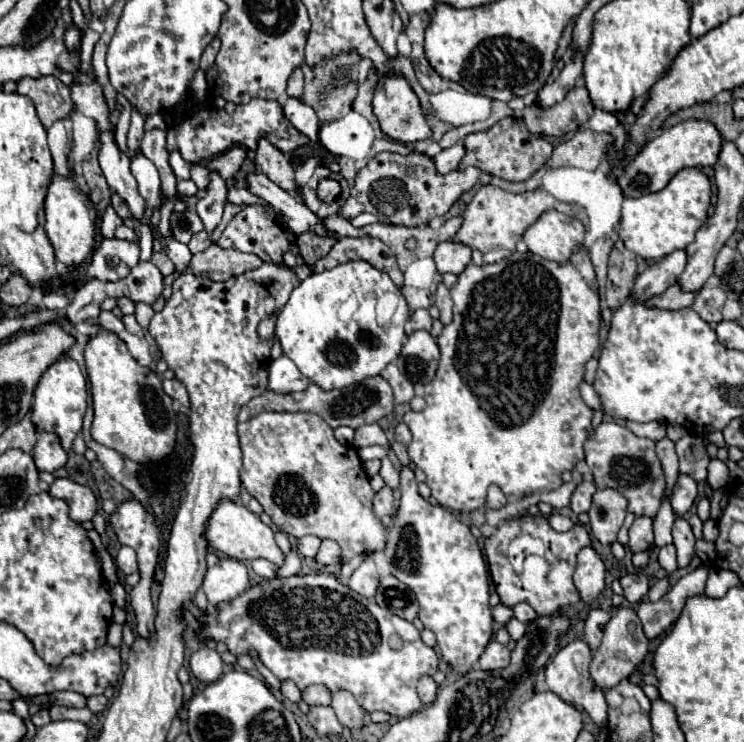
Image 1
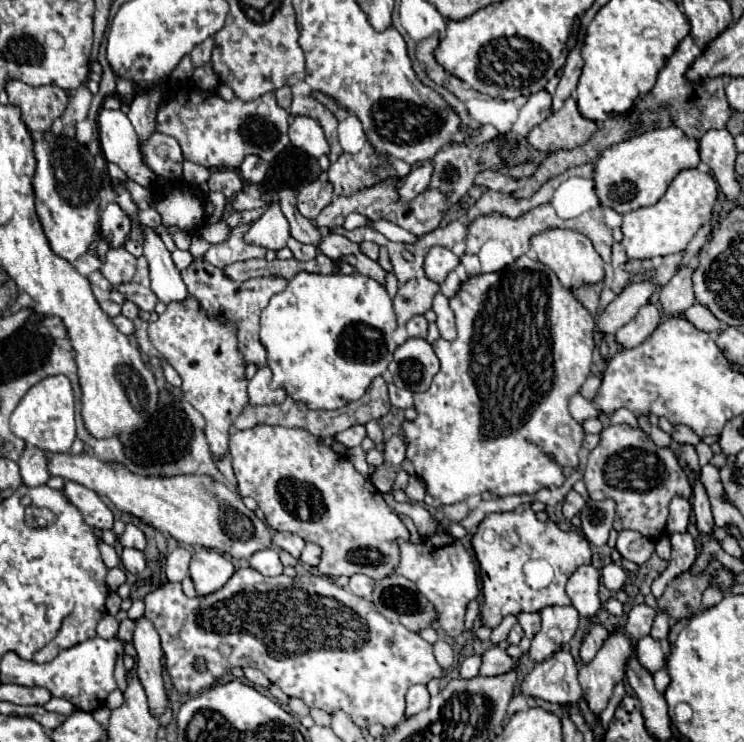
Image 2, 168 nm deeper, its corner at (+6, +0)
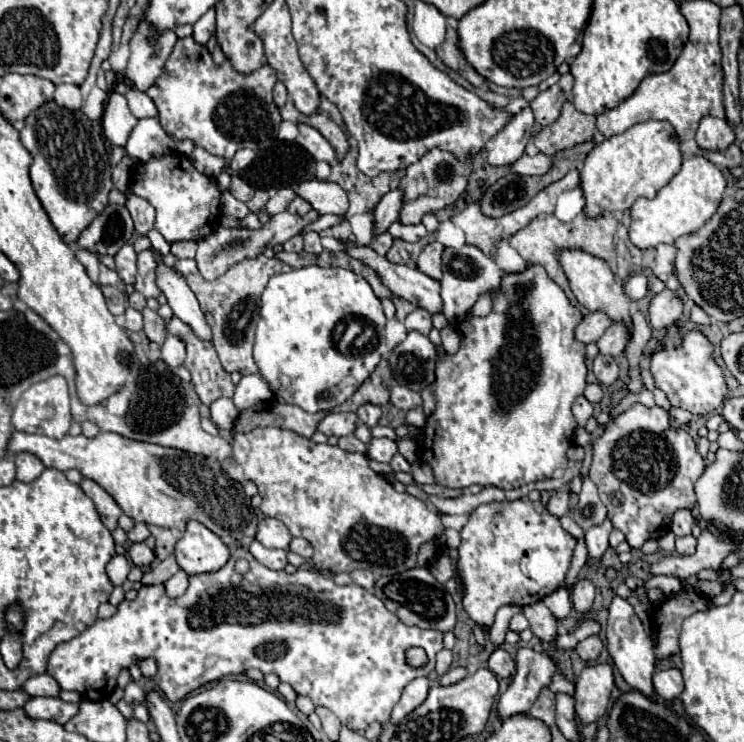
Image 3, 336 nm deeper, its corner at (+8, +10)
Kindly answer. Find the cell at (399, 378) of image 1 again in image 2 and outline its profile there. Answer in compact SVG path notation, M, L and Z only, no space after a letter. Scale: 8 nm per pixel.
M389 382L389 398L395 408L411 408L413 406L413 394L409 390L397 388L393 382Z

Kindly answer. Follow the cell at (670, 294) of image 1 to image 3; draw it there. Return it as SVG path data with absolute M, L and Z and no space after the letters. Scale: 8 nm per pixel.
M611 324L607 332L597 340L599 354L605 354L605 356L623 354L625 344L627 344L627 326L623 324Z

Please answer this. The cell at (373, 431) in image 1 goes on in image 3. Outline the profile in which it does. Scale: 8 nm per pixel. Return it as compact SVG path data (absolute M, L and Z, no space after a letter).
M329 412L317 426L319 432L323 432L325 436L347 436L347 434L353 434L355 430L355 420L357 420L357 414L353 412Z

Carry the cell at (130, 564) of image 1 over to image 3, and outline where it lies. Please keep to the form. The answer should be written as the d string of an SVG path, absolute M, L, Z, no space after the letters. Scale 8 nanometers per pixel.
M143 542L131 544L131 548L129 548L127 554L129 554L131 562L133 562L135 566L139 566L139 568L149 568L151 562L155 560L155 552L153 552L147 544L143 544Z

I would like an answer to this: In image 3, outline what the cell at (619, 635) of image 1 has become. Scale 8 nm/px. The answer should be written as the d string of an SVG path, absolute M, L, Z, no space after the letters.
M589 664L575 682L575 714L581 724L597 722L609 704L613 690L613 670L609 664Z

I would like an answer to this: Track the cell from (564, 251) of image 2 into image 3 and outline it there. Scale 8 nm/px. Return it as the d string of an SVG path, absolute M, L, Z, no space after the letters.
M563 250L561 254L561 266L569 278L571 290L579 304L583 304L589 312L605 312L613 322L625 322L631 336L631 300L623 292L623 282L617 282L615 274L609 270L609 266L591 254L583 254L581 250Z

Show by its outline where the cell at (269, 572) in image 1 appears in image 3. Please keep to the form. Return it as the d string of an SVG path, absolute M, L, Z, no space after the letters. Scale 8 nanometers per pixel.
M253 540L249 546L249 552L255 556L257 562L261 562L271 570L283 570L287 566L287 550L271 550L259 544L257 540Z

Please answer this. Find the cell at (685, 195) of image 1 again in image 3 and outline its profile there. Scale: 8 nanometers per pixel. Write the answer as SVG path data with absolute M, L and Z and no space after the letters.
M691 156L687 160L683 160L679 174L667 184L663 186L655 198L639 198L633 208L631 208L631 226L629 226L629 238L631 242L645 250L645 248L653 248L661 242L675 242L675 238L685 236L695 232L697 228L701 228L719 208L723 194L727 188L727 180L721 174L721 170L711 164L707 158L703 156Z

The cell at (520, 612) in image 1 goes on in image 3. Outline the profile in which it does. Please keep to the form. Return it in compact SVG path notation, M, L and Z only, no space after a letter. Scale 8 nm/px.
M543 602L523 606L523 614L527 616L533 634L539 636L543 642L551 644L557 638L557 618L551 616L549 608Z

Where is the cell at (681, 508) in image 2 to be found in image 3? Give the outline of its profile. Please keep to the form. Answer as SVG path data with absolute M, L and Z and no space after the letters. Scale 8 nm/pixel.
M677 510L673 516L673 524L671 530L675 532L675 536L689 536L693 528L693 516L689 510Z

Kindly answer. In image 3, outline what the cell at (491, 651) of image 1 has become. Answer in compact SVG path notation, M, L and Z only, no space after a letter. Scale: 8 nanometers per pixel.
M497 648L489 658L489 670L499 678L511 678L515 674L515 660L503 648Z

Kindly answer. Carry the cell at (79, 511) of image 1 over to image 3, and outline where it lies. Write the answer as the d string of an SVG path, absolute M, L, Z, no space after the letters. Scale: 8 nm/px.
M85 478L85 480L81 482L81 488L83 488L83 492L95 502L95 506L97 506L97 510L99 510L99 514L101 514L103 524L105 524L109 530L115 530L115 528L117 528L117 518L123 514L123 510L121 510L119 504L113 500L113 496L107 494L97 482L93 482L93 480L89 480L89 478Z

